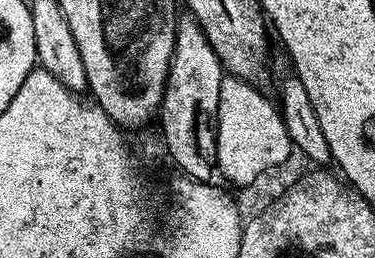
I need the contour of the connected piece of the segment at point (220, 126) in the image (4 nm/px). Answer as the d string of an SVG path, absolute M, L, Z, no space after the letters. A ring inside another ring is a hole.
M226 75L219 87L219 107L217 108L217 135L215 138L215 165L221 173L230 181L233 187L240 187L251 183L257 175L275 167L287 160L291 150L291 142L287 135L285 119L281 115L280 108L273 105L257 90L258 86L253 83L243 83L241 78Z

